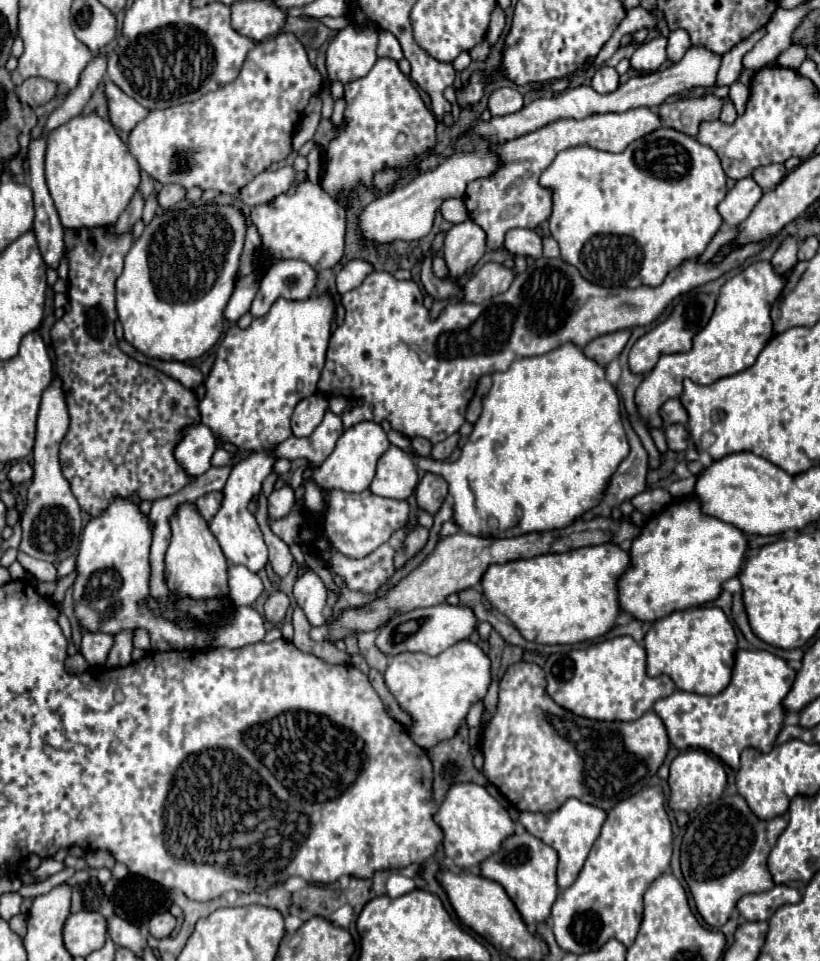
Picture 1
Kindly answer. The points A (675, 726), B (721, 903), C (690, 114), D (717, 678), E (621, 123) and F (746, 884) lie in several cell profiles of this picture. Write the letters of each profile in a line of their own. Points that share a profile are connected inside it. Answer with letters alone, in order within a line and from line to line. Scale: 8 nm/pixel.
A
B F
C
D
E

